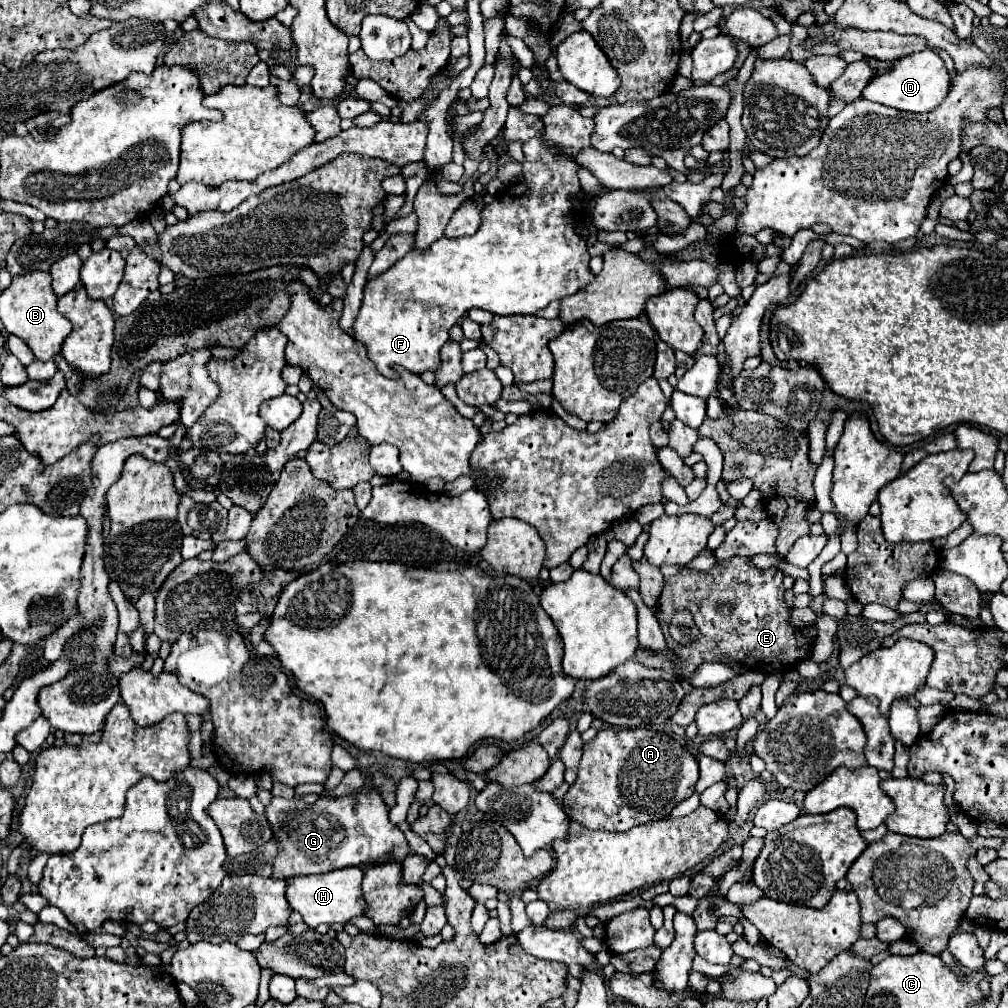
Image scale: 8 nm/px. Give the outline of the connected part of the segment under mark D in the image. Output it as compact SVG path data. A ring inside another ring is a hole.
M924 49L920 53L912 53L898 59L890 75L880 75L878 79L872 79L864 87L862 97L886 107L894 107L898 111L930 113L946 99L948 91L950 91L950 75L944 67L944 61L932 49Z

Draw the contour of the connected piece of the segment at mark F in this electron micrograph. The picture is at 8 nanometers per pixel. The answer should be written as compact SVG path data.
M554 105L548 109L546 115L542 115L542 123L546 127L546 135L550 135L550 139L554 139L554 143L558 143L566 155L550 155L546 151L546 147L542 147L542 143L538 143L538 139L530 139L526 143L522 143L522 151L524 151L524 181L514 185L514 187L508 187L504 189L502 195L498 195L490 205L484 207L482 211L482 227L476 235L470 235L470 237L458 237L458 239L450 239L450 237L440 237L438 241L434 241L428 249L414 249L410 251L408 255L404 255L398 263L394 263L390 269L386 269L384 273L372 277L366 287L364 287L364 299L362 299L362 307L360 307L360 313L354 321L354 341L358 341L360 345L366 347L366 353L370 355L370 361L376 365L378 371L382 371L382 375L386 377L394 377L394 371L392 371L392 365L400 365L404 369L408 369L410 373L424 373L424 371L436 371L438 369L438 353L440 353L440 347L448 341L448 331L452 329L452 325L456 325L462 317L466 317L466 313L474 307L478 309L484 309L484 311L490 311L494 315L536 315L540 309L544 309L550 301L554 299L564 299L568 295L574 295L576 291L580 291L582 287L586 287L588 279L592 279L592 271L588 267L588 261L590 261L590 253L588 253L588 247L586 247L586 241L574 231L574 225L576 225L576 215L574 213L574 203L570 199L570 193L576 193L580 191L580 183L578 183L578 175L576 171L580 169L574 159L570 155L574 155L574 151L580 151L582 147L588 147L590 145L590 131L592 131L592 119L584 119L582 115L578 115L572 107L568 105Z

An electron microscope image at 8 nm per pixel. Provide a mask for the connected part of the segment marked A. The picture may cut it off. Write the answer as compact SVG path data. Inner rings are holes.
M636 727L636 729L602 729L592 741L584 745L578 767L578 779L564 795L564 807L572 821L584 823L590 829L628 831L636 825L658 821L670 815L672 807L694 793L698 781L698 761L676 739L662 731Z

